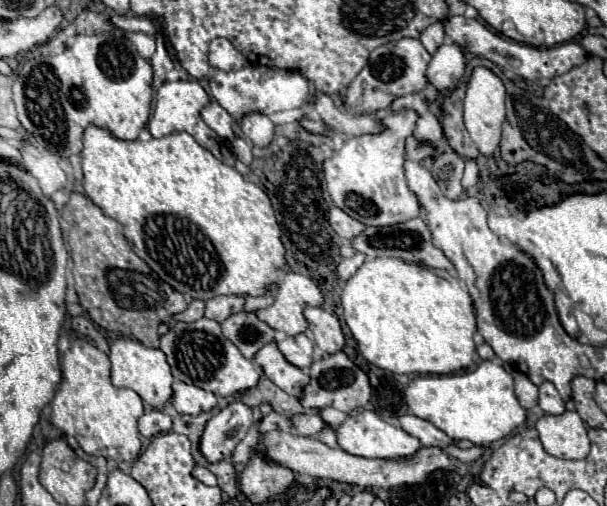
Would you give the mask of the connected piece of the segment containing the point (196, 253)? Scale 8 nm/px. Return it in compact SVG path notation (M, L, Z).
M88 126L84 130L84 150L80 154L82 160L82 170L84 170L84 192L86 196L110 218L114 218L116 222L120 222L124 226L124 236L130 244L130 248L134 250L134 254L138 258L142 258L152 272L168 282L174 290L182 292L186 298L192 300L210 300L216 296L262 296L266 294L270 288L278 286L278 272L282 270L282 266L286 264L286 248L280 240L280 226L276 222L274 216L274 208L270 204L270 198L266 196L266 192L262 188L258 188L256 184L244 180L232 166L226 166L224 162L220 162L218 158L214 158L206 148L202 148L190 134L186 132L174 132L168 134L164 138L152 138L148 142L140 142L140 140L118 140L114 136L110 136L108 130L102 130L98 126Z

